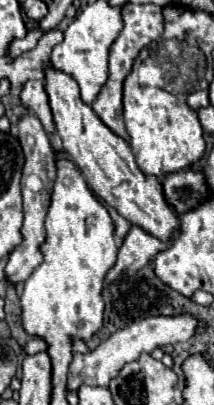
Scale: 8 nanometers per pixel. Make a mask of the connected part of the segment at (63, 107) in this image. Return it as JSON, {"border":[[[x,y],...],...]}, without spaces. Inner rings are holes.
{"border":[[[48,68],[46,92],[50,98],[56,132],[64,142],[64,152],[80,168],[90,190],[102,200],[106,200],[106,204],[116,208],[126,220],[166,242],[170,234],[180,226],[180,220],[174,214],[174,210],[166,204],[158,178],[146,176],[136,166],[130,146],[108,126],[104,126],[104,122],[94,114],[94,110],[80,100],[78,84],[68,74]]]}

